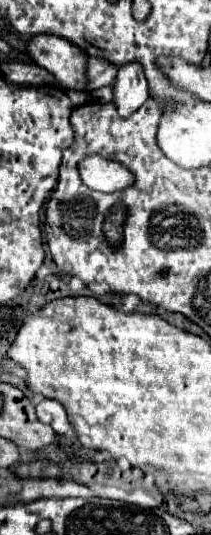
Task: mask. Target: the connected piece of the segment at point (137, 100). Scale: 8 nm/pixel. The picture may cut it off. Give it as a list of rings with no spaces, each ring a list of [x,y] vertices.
[[[126,63],[118,69],[114,83],[114,103],[120,117],[128,117],[148,99],[148,81],[140,63]]]

